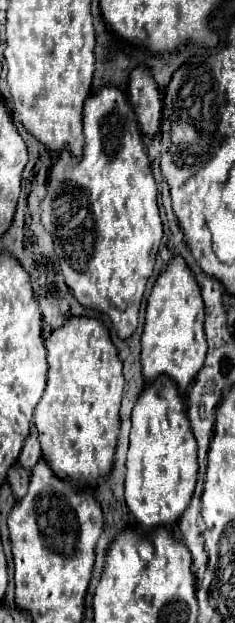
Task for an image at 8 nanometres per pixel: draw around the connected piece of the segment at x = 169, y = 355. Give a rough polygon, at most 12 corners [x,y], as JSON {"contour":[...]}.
{"contour":[[176,255],[146,307],[142,373],[184,395],[204,365],[200,285]]}

